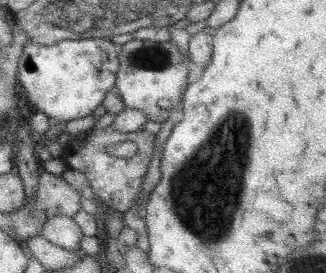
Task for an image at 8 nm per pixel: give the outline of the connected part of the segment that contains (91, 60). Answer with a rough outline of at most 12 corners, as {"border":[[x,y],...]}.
{"border":[[30,41],[19,89],[51,122],[87,117],[115,87],[119,45]]}

